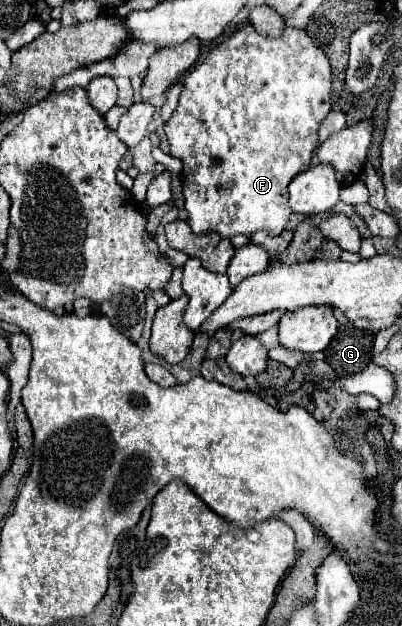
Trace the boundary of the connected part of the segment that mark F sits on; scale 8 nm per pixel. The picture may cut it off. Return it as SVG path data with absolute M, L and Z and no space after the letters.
M245 25L239 31L235 31L231 37L227 37L223 43L219 43L207 55L207 59L201 65L191 69L185 83L183 83L183 93L181 93L179 105L177 105L173 117L165 125L165 133L167 133L167 139L171 143L171 155L183 159L181 181L183 181L185 209L189 211L189 227L193 229L193 233L199 235L205 231L215 231L227 239L231 239L233 235L239 235L239 233L251 237L259 229L267 229L273 235L281 233L285 229L289 215L291 215L291 207L287 203L289 201L287 185L291 183L291 177L295 177L299 171L307 169L311 163L313 151L319 145L317 129L319 129L323 117L327 117L327 113L331 111L329 97L331 97L331 65L329 65L329 59L323 53L323 49L319 49L303 29L295 29L295 27L287 27L287 33L281 37L265 37L265 35L259 35L253 25Z

